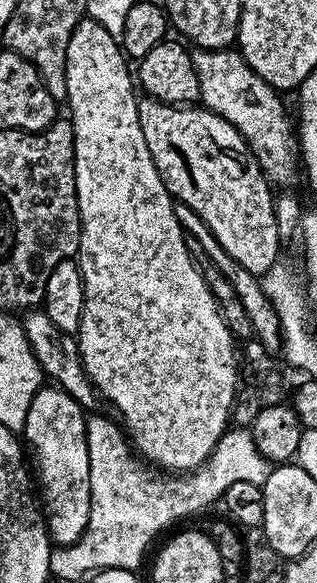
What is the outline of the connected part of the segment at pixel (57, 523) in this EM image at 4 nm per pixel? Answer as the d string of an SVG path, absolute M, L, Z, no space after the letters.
M48 384L45 385L35 396L34 400L30 404L30 412L26 414L26 424L22 431L23 441L26 443L27 449L36 457L36 470L35 473L38 475L38 482L44 485L44 498L42 494L42 506L46 511L46 525L48 527L48 533L50 535L51 541L55 543L57 547L67 547L76 544L77 541L86 532L87 522L90 520L91 514L91 464L89 459L89 453L87 451L87 424L85 422L86 410L84 407L80 406L78 402L75 401L65 391L64 389L57 388L55 385Z

